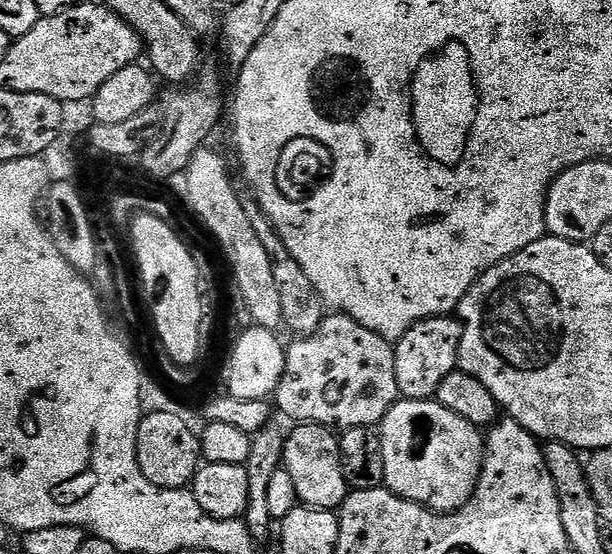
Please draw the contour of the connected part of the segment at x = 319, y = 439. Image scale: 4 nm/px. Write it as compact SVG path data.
M296 423L283 442L283 468L293 478L297 498L304 508L320 508L322 512L335 512L348 494L345 474L341 470L339 436L321 424Z

